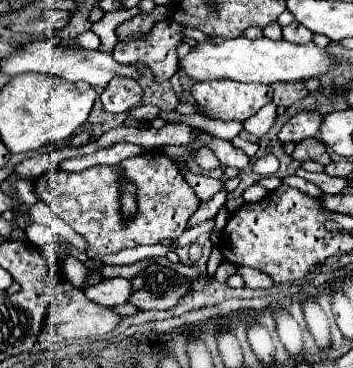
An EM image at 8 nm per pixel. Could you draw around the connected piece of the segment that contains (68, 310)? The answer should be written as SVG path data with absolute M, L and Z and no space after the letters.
M62 281L56 289L58 289L56 299L54 299L50 313L48 313L48 319L46 319L46 331L48 333L58 333L64 339L88 339L88 337L98 339L98 337L114 331L114 327L122 321L122 317L116 315L110 307L104 307L104 305L90 301L84 295L84 291L72 287L68 281Z

